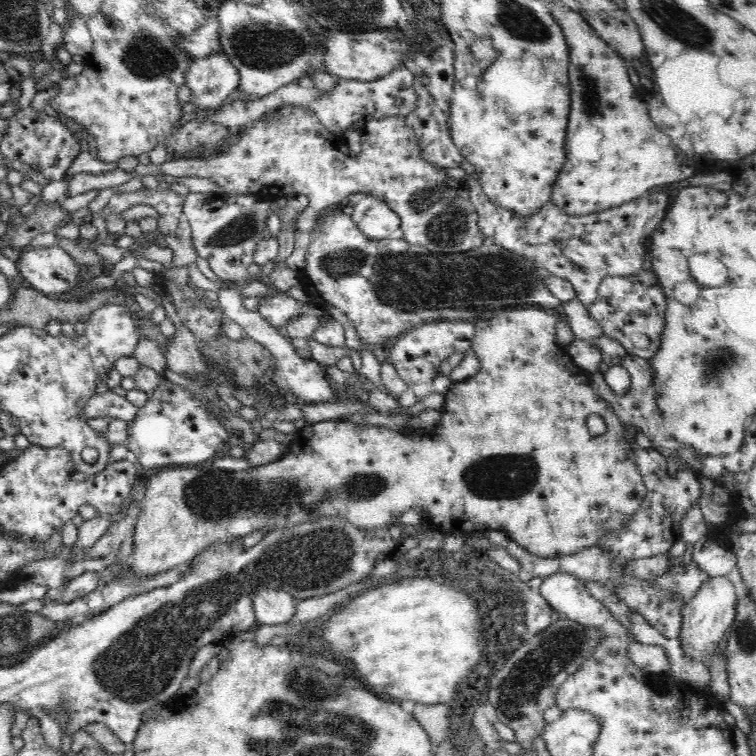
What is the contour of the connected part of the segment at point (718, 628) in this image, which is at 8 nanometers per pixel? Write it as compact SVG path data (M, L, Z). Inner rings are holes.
M728 575L726 577L708 577L702 589L682 606L682 624L678 639L688 658L704 663L707 657L716 653L720 642L726 638L727 631L736 618L737 600L738 594Z

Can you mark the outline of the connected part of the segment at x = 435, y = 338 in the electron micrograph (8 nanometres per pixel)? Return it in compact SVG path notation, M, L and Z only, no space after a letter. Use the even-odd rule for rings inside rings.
M470 321L422 322L398 337L387 356L389 363L408 387L410 384L430 383L437 376L436 372L446 358L456 352L466 353L471 350L474 336L475 324Z

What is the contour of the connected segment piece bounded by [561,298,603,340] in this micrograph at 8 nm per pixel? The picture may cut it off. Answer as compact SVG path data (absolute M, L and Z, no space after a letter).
M577 298L570 302L561 302L565 316L569 318L574 340L591 340L602 336L600 325L592 317L586 305Z

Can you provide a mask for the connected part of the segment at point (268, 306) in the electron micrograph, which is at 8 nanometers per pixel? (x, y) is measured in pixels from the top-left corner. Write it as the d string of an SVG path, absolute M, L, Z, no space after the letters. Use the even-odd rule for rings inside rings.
M287 292L270 297L266 296L260 299L260 303L258 316L266 318L266 321L281 332L292 316L310 313L309 305L303 305L302 301L294 299Z

